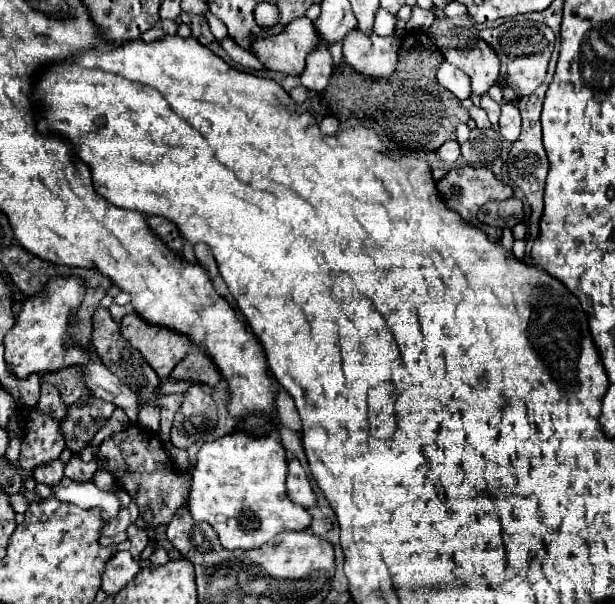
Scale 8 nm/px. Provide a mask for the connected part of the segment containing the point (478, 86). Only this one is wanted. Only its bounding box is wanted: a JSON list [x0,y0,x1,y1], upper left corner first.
[432,16,500,96]

